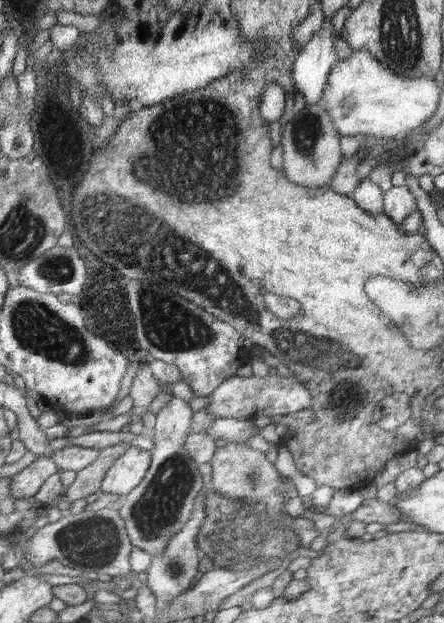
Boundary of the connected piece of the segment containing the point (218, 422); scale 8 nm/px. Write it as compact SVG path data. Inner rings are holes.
M214 418L210 428L206 430L208 436L214 440L222 440L229 443L246 443L256 434L259 434L258 426L254 419Z

